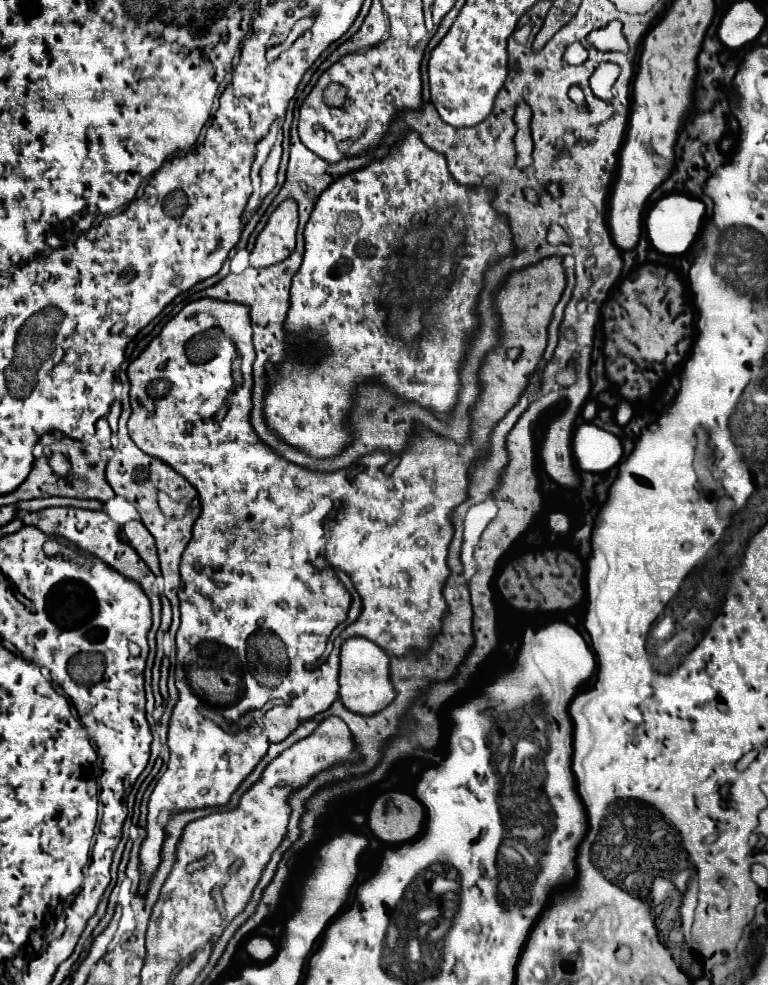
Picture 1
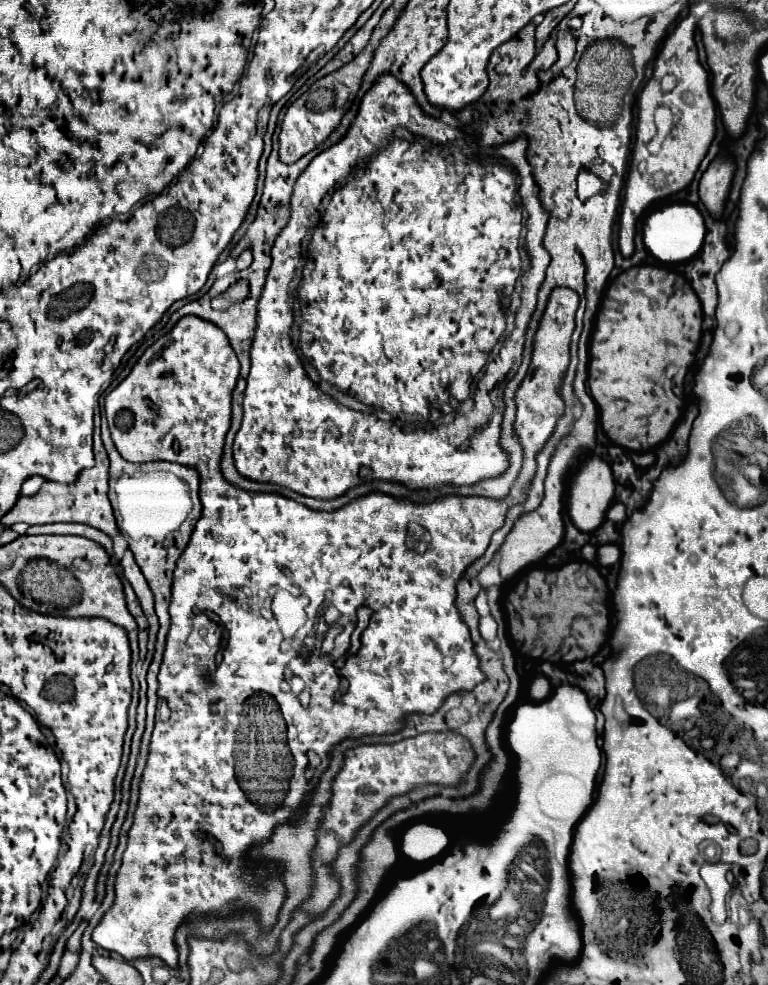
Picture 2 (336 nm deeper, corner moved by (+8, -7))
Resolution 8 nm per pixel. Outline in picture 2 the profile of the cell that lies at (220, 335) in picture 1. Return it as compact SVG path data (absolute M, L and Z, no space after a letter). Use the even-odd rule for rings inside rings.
M556 287L556 289L552 289L552 293L550 293L550 297L548 297L546 311L544 311L544 315L542 315L542 319L540 319L540 323L538 323L538 329L536 329L536 333L534 333L532 365L530 365L530 369L528 369L528 375L526 375L526 379L522 381L522 385L518 387L518 391L516 391L516 395L514 395L514 401L516 401L516 405L518 405L518 419L516 419L516 423L514 423L514 433L518 435L518 441L520 441L520 445L522 445L524 463L522 463L520 475L516 477L516 481L514 481L514 485L512 485L510 493L508 493L504 499L488 499L488 497L478 497L478 495L472 495L472 497L462 497L462 495L446 495L446 497L440 497L440 499L436 499L436 501L430 501L430 503L414 503L414 501L408 501L408 499L398 499L398 497L392 497L392 495L386 495L386 493L368 493L368 495L362 495L362 497L356 497L356 499L352 499L348 505L344 505L344 507L340 507L340 509L336 509L336 511L330 511L330 513L326 513L326 511L314 511L314 509L310 509L310 507L306 507L306 505L302 505L302 503L296 503L294 499L290 499L290 497L284 497L284 495L278 495L278 493L242 493L242 491L238 491L238 487L234 487L230 481L226 481L226 479L224 479L224 475L222 475L222 471L220 471L220 457L222 457L222 447L224 447L226 433L228 433L228 429L230 429L230 415L232 415L232 391L234 391L234 387L236 387L236 381L238 381L238 375L240 375L240 361L238 361L238 357L236 357L236 353L234 353L234 349L232 349L232 345L230 345L230 341L228 341L226 333L224 333L224 331L222 331L218 325L212 325L212 321L206 321L206 319L200 319L200 317L192 317L192 315L188 315L188 317L182 317L182 319L180 319L180 321L174 325L174 329L172 329L168 335L160 337L160 339L158 339L154 345L150 345L150 347L144 351L144 355L138 359L138 363L134 365L134 369L130 371L130 375L128 375L128 377L126 377L126 379L124 379L124 381L122 381L122 383L120 383L120 385L118 385L118 387L112 391L112 393L108 393L108 395L106 395L106 399L104 399L104 401L106 401L106 403L104 403L104 409L106 409L106 417L108 417L108 427L110 427L112 441L114 441L114 445L118 447L120 455L122 455L126 461L130 461L130 463L150 463L150 461L168 459L168 461L172 461L172 463L178 463L178 465L184 465L184 467L192 467L192 469L196 469L196 471L198 471L198 475L200 475L200 501L202 501L202 517L200 517L200 521L196 523L196 529L194 529L194 533L192 533L192 537L190 537L190 543L188 543L188 547L184 549L184 553L180 555L180 559L178 559L178 563L176 563L176 571L174 571L174 585L172 585L172 603L170 603L170 619L172 619L172 625L170 625L168 639L166 639L164 661L162 661L162 665L160 665L160 673L158 673L158 683L160 683L160 687L158 687L158 697L162 697L162 699L166 701L166 705L172 709L172 715L170 715L166 721L160 721L160 723L156 723L156 727L154 727L154 733L152 733L152 743L150 743L150 755L148 755L148 765L146 765L146 769L144 769L142 783L140 783L140 799L138 799L138 809L136 809L136 815L134 815L134 825L132 825L132 829L130 829L130 833L128 833L128 849L126 849L126 853L124 853L124 861L122 861L122 867L120 867L120 871L118 871L118 877L116 877L116 899L114 899L114 905L112 905L112 907L106 911L106 915L102 917L100 925L98 925L98 927L94 929L94 933L92 933L92 939L94 939L94 941L96 941L96 943L102 947L102 949L116 951L116 953L120 953L124 959L128 959L128 961L130 961L130 959L138 959L138 957L142 957L142 955L156 955L156 957L164 959L164 961L166 961L170 967L176 967L176 963L178 963L178 951L176 951L176 945L174 945L174 939L172 939L172 937L174 937L174 931L176 931L176 927L180 925L180 921L182 921L182 919L184 919L188 913L192 913L192 911L198 911L198 913L208 913L208 911L222 913L222 911L228 911L228 909L240 907L240 905L244 905L244 903L246 903L246 905L252 905L252 907L256 907L256 911L258 911L258 915L260 915L260 923L262 923L262 927L272 927L272 925L276 923L278 909L280 909L280 905L282 905L282 901L284 901L284 885L282 885L278 879L270 879L270 881L266 881L266 883L264 883L264 889L260 889L260 883L258 883L258 881L254 881L254 879L252 879L252 873L250 873L250 869L246 869L244 851L246 851L246 849L248 849L252 843L266 841L266 839L270 837L272 829L274 829L278 823L282 823L282 821L286 821L288 817L292 817L292 815L294 815L294 809L296 809L296 807L300 807L300 805L304 803L306 795L312 791L312 785L308 783L308 777L306 777L308 753L310 753L310 751L314 751L314 753L316 753L316 755L322 759L322 763L320 763L320 765L322 765L322 769L326 769L326 765L328 765L328 751L330 751L330 749L332 749L336 743L340 743L342 739L346 739L346 737L360 737L360 735L372 735L372 733L376 733L376 735L394 733L394 731L398 731L398 729L402 727L402 717L404 717L404 715L408 715L408 713L434 713L434 711L436 711L436 709L442 705L442 701L444 701L444 699L446 699L450 693L456 693L456 691L460 691L460 689L474 689L478 683L482 683L482 681L484 681L484 673L480 671L480 667L478 667L478 657L476 657L476 653L474 653L474 649L472 649L472 641L470 641L468 627L466 627L466 623L462 621L462 617L460 617L458 609L454 607L454 599L456 599L456 581L462 577L462 573L466 571L466 567L468 567L468 565L470 565L474 559L478 559L478 557L480 557L480 555L486 551L486 547L488 547L488 543L490 543L490 537L492 537L492 533L494 533L496 529L500 529L500 527L502 527L502 523L504 523L506 509L508 509L510 505L516 505L516 503L524 501L524 493L526 493L526 489L528 489L528 483L530 483L530 479L534 477L534 471L536 471L536 453L538 453L538 451L544 447L546 439L548 439L548 437L550 437L550 433L554 431L554 425L556 425L558 417L564 413L564 403L562 403L562 399L560 399L560 395L558 395L558 387L560 387L560 383L562 383L564 371L566 371L566 367L568 367L568 361L570 361L568 347L570 347L570 337L572 337L572 331L574 331L574 313L576 313L576 309L578 309L578 295L576 295L576 291L572 291L572 289L566 289L566 287ZM244 507L248 507L248 509L244 509ZM410 521L416 521L416 523L420 523L422 527L426 527L426 529L432 533L432 543L426 547L424 555L418 555L418 553L414 553L414 551L408 551L408 549L406 549L406 543L404 543L404 541L406 541L406 525L408 525ZM278 589L286 589L286 591L290 591L292 595L304 595L304 597L308 597L308 599L310 599L310 603L308 603L308 607L306 607L306 613L308 613L308 619L310 619L310 625L312 625L312 627L310 627L310 629L312 629L312 631L310 631L310 633L312 633L312 651L294 649L294 651L288 651L286 655L280 651L280 643L282 643L282 631L280 631L278 623L274 623L274 621L266 619L266 613L270 611L270 601L272 601L272 595L274 595ZM210 599L212 599L212 605L208 603ZM324 601L327 606L334 606L338 611L340 611L340 613L342 613L342 615L340 615L340 619L338 619L338 625L340 625L340 627L348 627L348 629L344 629L344 633L342 633L342 635L350 635L350 633L353 631L350 638L350 649L348 651L348 655L350 655L350 657L346 659L346 665L344 665L344 667L336 667L337 669L340 669L340 675L342 675L344 679L348 679L346 695L335 695L339 692L338 687L336 687L336 689L332 689L330 693L328 693L328 691L312 691L312 671L308 671L308 669L300 669L300 663L302 663L302 661L296 661L296 659L292 659L292 663L290 663L290 659L288 659L288 655L300 655L302 659L304 659L306 655L310 655L310 657L308 657L308 661L312 659L312 655L318 655L318 663L334 663L334 661L338 659L338 657L334 657L334 653L322 655L322 641L324 641L324 633L328 631L328 625L324 625L324 631L318 631L318 629L316 629L316 621L318 621L318 615L322 613L322 603L324 603ZM369 621L370 625L368 625ZM220 623L224 623L224 631L232 631L232 635L228 635L228 639L224 639L224 641L222 641L222 637L224 637L224 635L222 635L222 631L220 631ZM354 627L356 627L355 630ZM314 629L316 629L316 631L314 631ZM361 635L362 647L360 640ZM359 649L360 651L358 651ZM288 663L290 663L290 665L288 665ZM294 665L296 665L296 667L294 667ZM256 693L266 693L266 695L270 695L270 697L274 697L274 699L276 699L276 703L278 703L278 707L280 707L280 713L282 713L282 717L284 717L284 721L286 721L286 725L288 725L288 745L286 745L286 725L274 725L274 711L276 711L276 703L264 703L262 707L258 707L258 713L256 713L256 705L252 705L252 711L250 711L250 707L246 707L246 705L244 705L244 701L246 701L248 697L256 695ZM306 699L308 699L308 701L306 701ZM272 707L274 707L274 709L272 709ZM366 713L370 713L370 715L374 715L374 713L380 713L380 715L386 719L386 725L384 725L384 727L370 727L368 723L370 723L372 719L366 719ZM250 715L252 715L252 719L248 719ZM288 751L290 751L292 755L288 755ZM256 755L260 755L260 761L256 761ZM292 761L295 762L293 776ZM238 779L240 779L240 783L288 783L288 779L290 779L288 791L286 791L286 797L284 797L284 805L278 805L278 807L262 807L262 805L258 805L258 803L252 803L252 801L248 799L248 795L246 795L246 791L244 791L244 789L238 785ZM196 831L204 831L204 833L202 833L202 837L204 837L204 835L212 835L212 839L220 839L220 843L224 843L224 847L188 847L188 835L200 835L200 833L196 833ZM232 847L240 847L240 851L236 851L236 855L232 855Z

